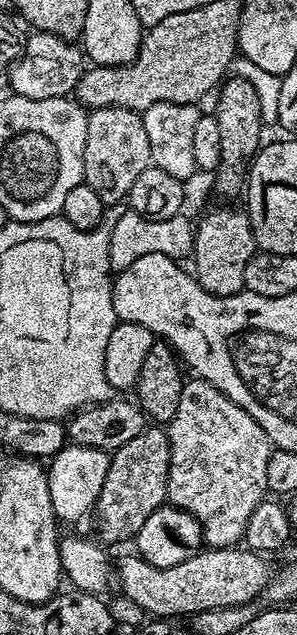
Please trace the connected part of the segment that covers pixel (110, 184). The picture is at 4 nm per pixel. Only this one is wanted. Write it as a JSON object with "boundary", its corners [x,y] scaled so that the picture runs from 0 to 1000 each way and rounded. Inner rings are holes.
{"boundary":[[[428,169],[316,172],[296,181],[293,225],[283,228],[283,285],[364,313],[444,304],[455,283],[512,260],[515,235],[495,216],[485,181]]]}

